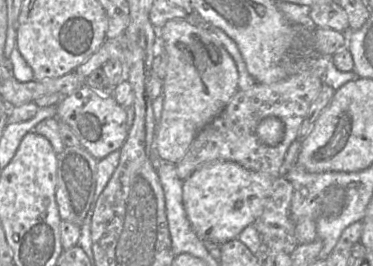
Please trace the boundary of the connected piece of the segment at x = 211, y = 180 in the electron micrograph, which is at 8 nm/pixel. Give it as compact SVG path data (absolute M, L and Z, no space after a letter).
M216 161L203 165L182 182L183 204L196 235L202 240L218 244L236 239L241 231L260 216L266 197L277 177L248 170L230 161Z

